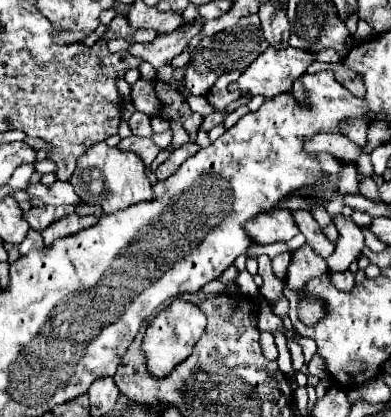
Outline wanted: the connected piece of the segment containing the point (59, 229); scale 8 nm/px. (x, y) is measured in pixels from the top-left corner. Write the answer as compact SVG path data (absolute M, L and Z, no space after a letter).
M73 213L73 215L67 215L67 217L63 217L63 219L51 223L41 235L43 235L43 239L45 239L45 245L51 245L55 239L59 239L59 237L67 237L67 235L73 235L73 233L77 233L77 231L81 231L79 215Z

